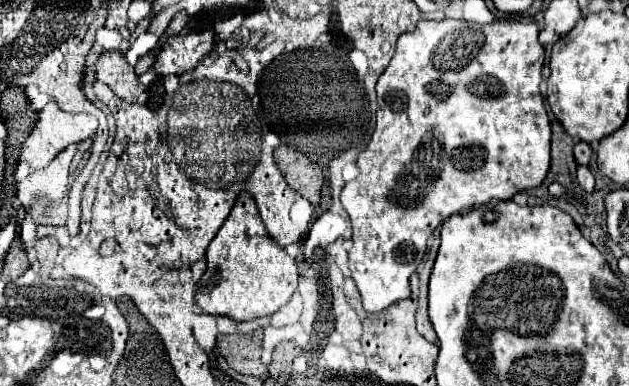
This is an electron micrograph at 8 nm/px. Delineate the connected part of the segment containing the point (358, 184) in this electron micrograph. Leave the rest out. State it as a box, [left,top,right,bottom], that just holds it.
[341,19,551,313]

